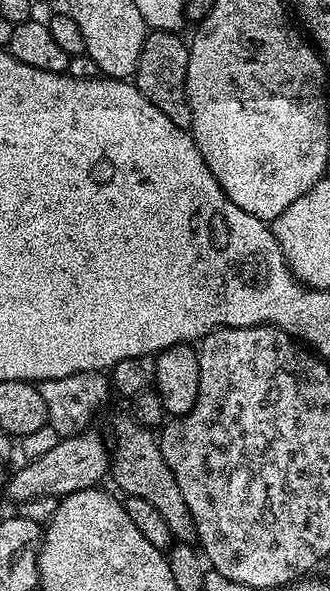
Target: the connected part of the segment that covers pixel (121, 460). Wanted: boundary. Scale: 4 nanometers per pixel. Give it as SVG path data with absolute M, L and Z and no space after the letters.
M122 414L114 424L114 444L112 440L109 475L112 480L114 476L114 484L119 488L117 489L119 493L144 498L152 506L156 506L164 522L168 522L168 530L175 541L190 542L195 539L192 512L188 510L176 478L173 477L172 470L164 460L159 437L151 429L141 428L126 414Z

